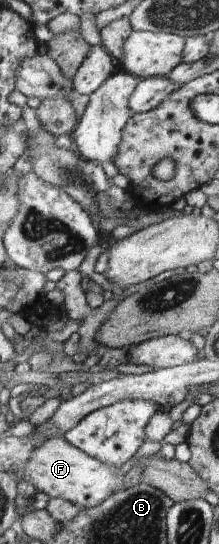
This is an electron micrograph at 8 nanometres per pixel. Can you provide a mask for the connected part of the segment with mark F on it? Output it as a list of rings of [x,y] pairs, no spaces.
[[[54,436],[36,448],[30,462],[26,464],[24,474],[34,482],[38,490],[52,498],[64,498],[82,509],[100,506],[110,496],[126,488],[126,476],[120,474],[120,467],[92,458],[87,452],[68,442],[65,436]]]

